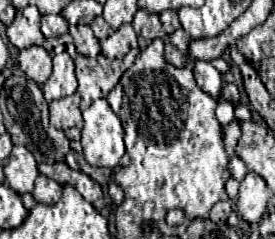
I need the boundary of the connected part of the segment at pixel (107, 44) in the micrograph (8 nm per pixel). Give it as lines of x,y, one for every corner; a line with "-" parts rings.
122,25
118,31
114,31
106,41
100,43
102,45
102,53
108,59
122,59
132,47
136,47
136,33
132,29
132,25

